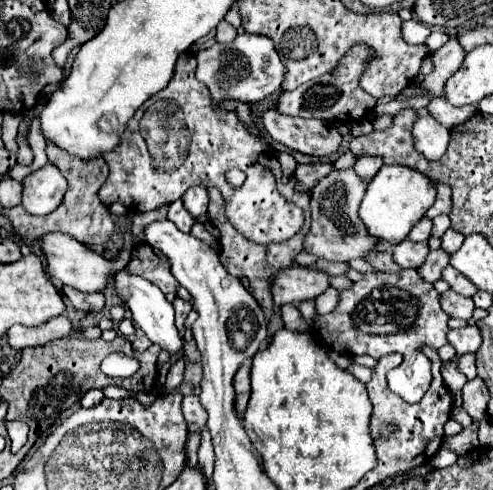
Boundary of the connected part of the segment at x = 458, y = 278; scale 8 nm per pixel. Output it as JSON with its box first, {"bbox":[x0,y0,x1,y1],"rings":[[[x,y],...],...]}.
{"bbox":[443,267,477,297],"rings":[[[445,267],[445,271],[443,271],[443,279],[451,285],[451,289],[453,291],[457,291],[459,295],[463,295],[463,297],[473,297],[475,293],[477,293],[477,287],[469,281],[469,279],[465,279],[465,275],[461,275],[455,267]]]}

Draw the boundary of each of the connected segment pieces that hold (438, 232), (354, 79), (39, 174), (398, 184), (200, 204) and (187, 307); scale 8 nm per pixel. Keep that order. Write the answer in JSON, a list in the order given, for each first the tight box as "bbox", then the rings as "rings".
[{"bbox":[431,214,451,238],"rings":[[[441,214],[435,217],[433,220],[433,227],[431,230],[431,236],[441,238],[447,229],[451,226],[451,221],[448,215]]]},{"bbox":[277,47,377,123],"rings":[[[353,47],[349,55],[339,63],[337,71],[323,75],[321,79],[313,79],[309,83],[303,83],[295,91],[283,91],[277,99],[277,111],[285,115],[297,115],[297,117],[309,117],[309,119],[323,119],[329,123],[351,123],[365,117],[367,111],[373,111],[377,99],[373,99],[369,93],[365,93],[359,87],[359,75],[363,73],[367,59],[371,51],[365,47]]]},{"bbox":[21,163,67,215],"rings":[[[47,163],[23,179],[21,205],[29,215],[49,215],[61,205],[67,187],[61,171],[53,163]]]},{"bbox":[359,165,437,245],"rings":[[[383,165],[379,173],[373,177],[361,207],[359,207],[359,217],[367,225],[367,231],[379,241],[395,245],[407,237],[411,227],[425,215],[425,211],[433,205],[433,199],[437,195],[435,183],[419,173],[417,169],[403,167],[403,165]]]},{"bbox":[183,187,209,217],"rings":[[[191,187],[185,191],[183,195],[183,203],[185,203],[185,209],[193,215],[193,217],[199,217],[203,213],[207,213],[207,203],[209,203],[209,193],[205,187]]]},{"bbox":[173,297,191,335],"rings":[[[175,297],[173,307],[175,307],[175,325],[177,325],[177,329],[179,329],[181,335],[183,335],[183,331],[185,331],[185,319],[187,319],[187,315],[189,315],[189,311],[191,311],[191,303],[189,303],[189,301],[183,301],[183,299],[179,299],[179,297]]]}]

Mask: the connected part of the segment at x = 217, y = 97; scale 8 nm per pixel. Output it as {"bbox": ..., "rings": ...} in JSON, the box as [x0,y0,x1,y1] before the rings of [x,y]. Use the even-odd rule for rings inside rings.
{"bbox":[195,33,287,105],"rings":[[[243,33],[237,35],[235,41],[229,43],[229,47],[221,47],[221,43],[215,43],[213,47],[199,51],[195,57],[197,57],[197,79],[209,87],[215,105],[219,105],[221,99],[255,103],[263,101],[265,97],[271,97],[273,93],[283,91],[287,71],[285,65],[279,61],[279,55],[269,37]]]}

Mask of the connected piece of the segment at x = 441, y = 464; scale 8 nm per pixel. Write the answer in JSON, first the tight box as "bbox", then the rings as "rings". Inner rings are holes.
{"bbox":[430,447,458,469],"rings":[[[440,447],[437,454],[435,454],[431,458],[430,463],[434,467],[436,467],[438,469],[442,469],[442,468],[448,467],[449,465],[452,465],[453,463],[455,463],[455,461],[457,461],[457,459],[458,459],[458,456],[455,452],[453,452],[447,448],[444,448],[444,447]],[[447,453],[449,453],[449,456],[446,455]]]}

